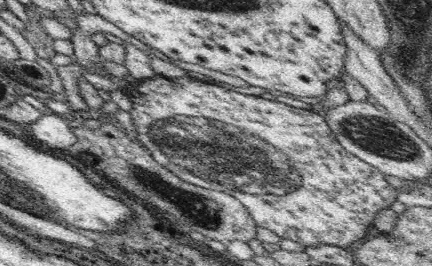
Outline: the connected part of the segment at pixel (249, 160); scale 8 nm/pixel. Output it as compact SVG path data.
M163 76L153 77L153 79L141 79L137 84L132 85L127 91L128 98L132 102L131 119L136 128L137 139L148 149L157 163L166 167L171 173L181 180L196 184L197 187L204 186L220 192L227 192L227 195L236 196L253 215L256 223L261 227L266 227L276 233L280 238L291 239L305 247L317 247L317 245L335 245L347 249L349 245L359 243L369 233L375 213L389 209L392 203L397 200L397 189L389 184L385 175L380 171L359 159L356 155L349 153L335 138L326 118L321 117L313 111L306 111L297 107L289 107L285 103L279 103L269 96L253 96L239 93L234 90L225 89L215 83L203 82L195 78L178 77L166 78Z

